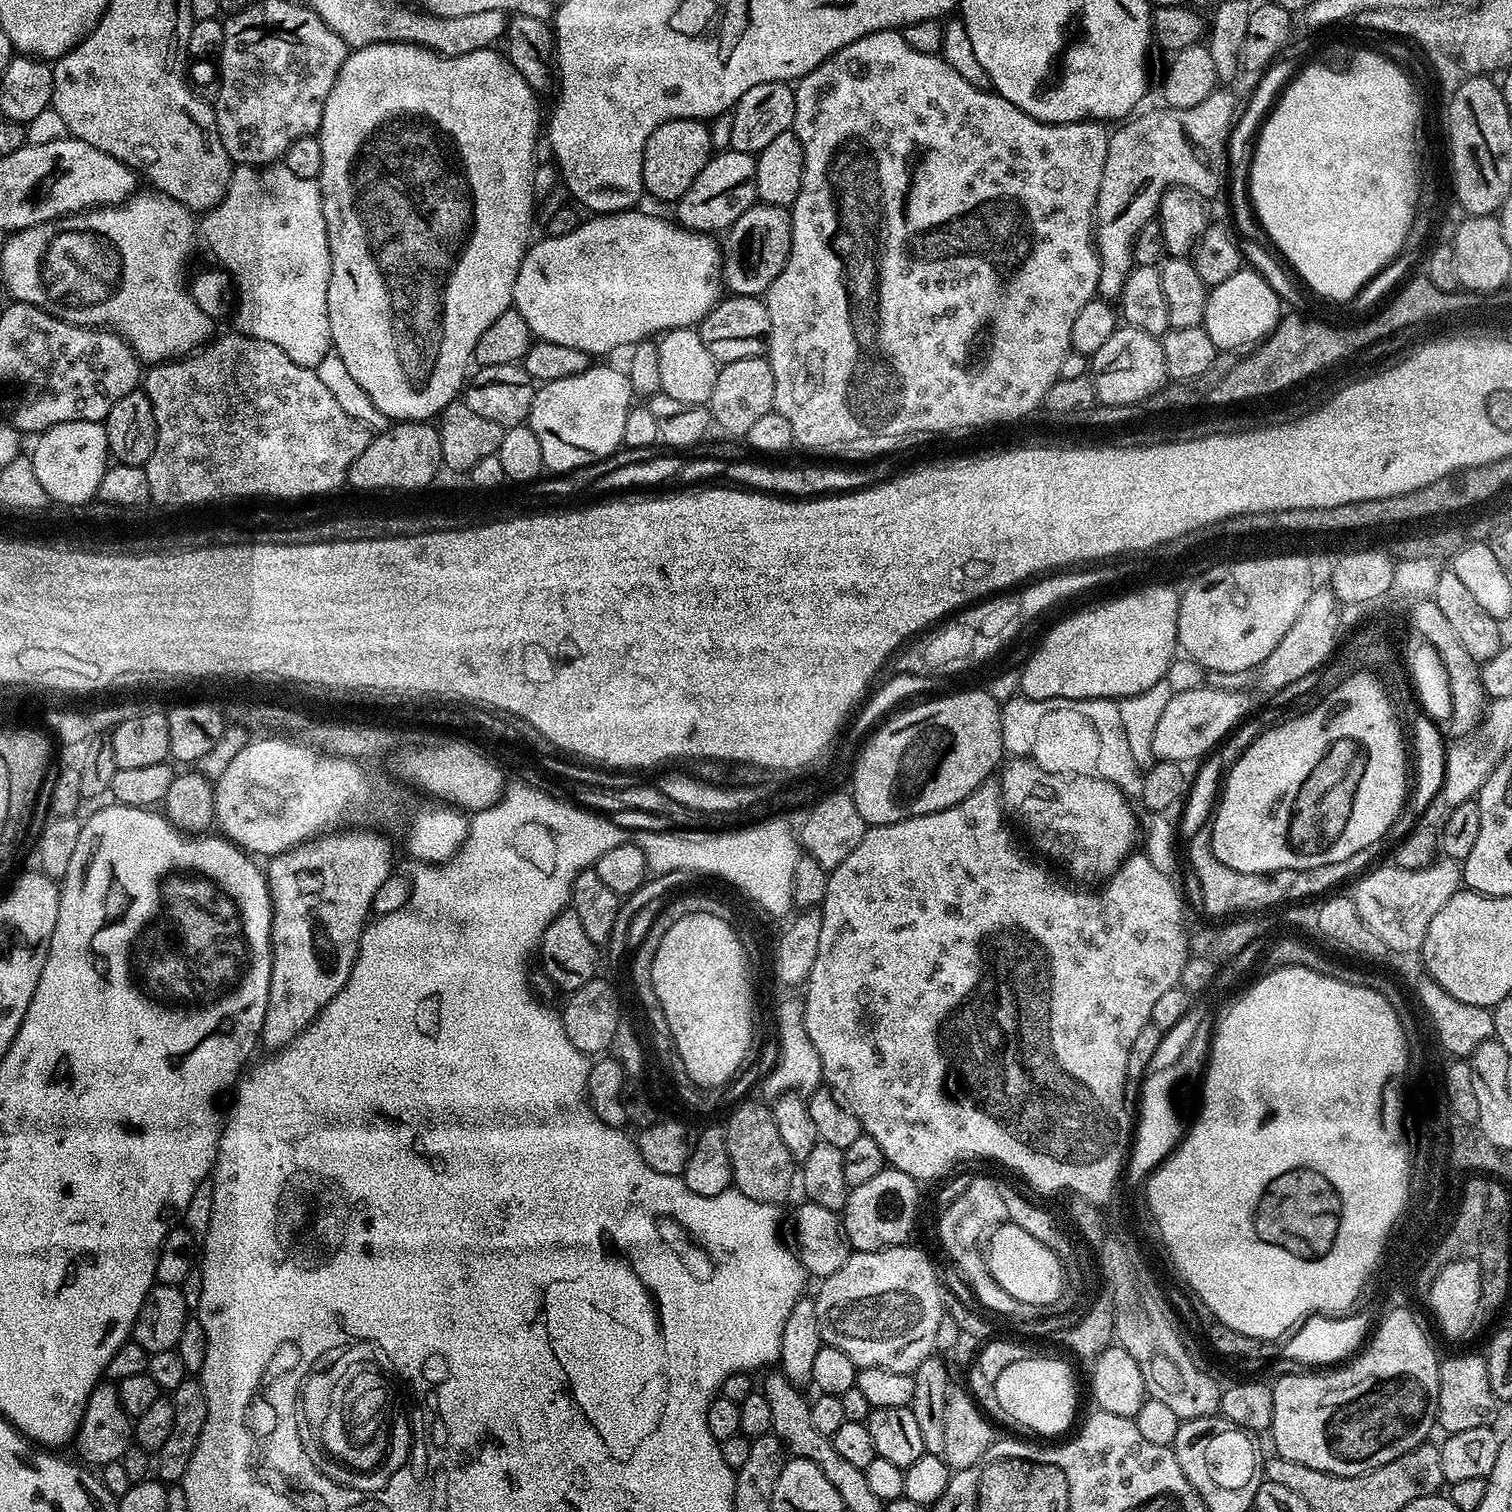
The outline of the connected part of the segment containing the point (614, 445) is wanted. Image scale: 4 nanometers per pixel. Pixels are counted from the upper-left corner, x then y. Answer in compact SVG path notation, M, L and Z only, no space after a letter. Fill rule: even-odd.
M589 366L582 374L574 374L574 378L558 378L549 384L541 383L526 423L534 430L534 438L538 438L545 469L552 474L572 474L577 468L614 455L624 443L622 429L626 427L626 414L634 407L632 399L632 383L621 369L619 372L616 368Z

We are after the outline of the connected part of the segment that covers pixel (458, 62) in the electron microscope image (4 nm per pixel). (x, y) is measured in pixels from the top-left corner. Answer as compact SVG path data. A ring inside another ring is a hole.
M371 44L365 48L358 48L349 51L348 56L344 60L342 70L338 74L338 78L334 78L334 86L330 90L330 94L326 98L326 106L322 110L322 122L318 139L322 146L322 170L318 177L320 185L320 193L322 194L322 214L326 218L326 230L328 231L328 241L330 242L330 258L332 265L330 266L330 290L328 291L328 313L330 314L330 330L332 331L332 348L334 354L338 358L342 358L342 363L346 365L346 370L350 370L350 374L354 377L354 382L358 382L358 386L362 386L362 390L366 390L366 394L370 394L370 402L374 402L374 406L378 406L378 410L382 415L388 417L392 422L407 422L410 420L431 421L433 418L439 417L443 412L444 407L453 403L463 393L466 387L466 381L470 376L470 367L473 363L472 355L474 354L474 346L478 346L478 338L482 338L482 333L498 319L498 314L502 314L507 308L513 307L512 291L514 290L514 282L516 275L520 269L520 263L524 257L524 253L530 247L530 239L528 235L532 232L532 204L534 205L534 178L532 173L538 167L538 159L536 160L536 135L541 135L542 132L542 116L540 120L540 108L536 105L537 93L528 83L522 78L522 74L518 74L518 70L514 70L514 66L507 58L507 55L496 53L495 47L483 48L482 50L474 50L474 54L462 54L461 56L440 56L437 52L431 52L429 48L419 48L413 44Z

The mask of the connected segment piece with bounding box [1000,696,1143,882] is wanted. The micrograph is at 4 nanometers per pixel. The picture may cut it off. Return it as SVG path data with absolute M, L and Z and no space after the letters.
M1017 696L1005 701L1001 707L1004 749L1016 757L1003 765L1002 791L1005 805L1016 811L1017 818L1042 851L1061 860L1080 879L1104 882L1117 872L1133 851L1136 816L1119 788L1132 798L1139 797L1143 771L1128 748L1117 703L1106 699L1087 701L1088 716L1096 720L1096 728L1100 728L1100 744L1104 744L1104 752L1100 752L1099 778L1106 783L1088 784L1088 780L1084 780L1084 784L1064 784L1064 780L1052 780L1052 776L1028 768L1026 759L1034 759L1036 752L1024 752L1024 748L1032 744L1032 720L1036 720L1036 716L1032 716L1032 699Z

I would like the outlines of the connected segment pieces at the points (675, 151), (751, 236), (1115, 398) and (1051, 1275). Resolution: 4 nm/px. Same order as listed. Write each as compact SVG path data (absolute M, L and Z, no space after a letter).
M668 120L650 138L646 138L642 158L644 191L656 200L676 202L693 185L709 159L714 155L712 132L703 120Z
M756 202L733 222L726 232L728 241L722 244L722 284L733 296L763 297L768 287L786 266L792 245L792 218L789 209Z
M1117 327L1110 339L1090 357L1090 379L1096 399L1106 407L1122 407L1130 404L1143 405L1151 395L1169 382L1166 358L1157 337L1146 334L1137 328Z
M1011 1222L1000 1224L988 1239L986 1263L994 1282L998 1282L1006 1294L1018 1298L1018 1302L1052 1306L1059 1301L1065 1275L1059 1266L1057 1251L1038 1242L1038 1238L1026 1234L1026 1230L1021 1230Z

